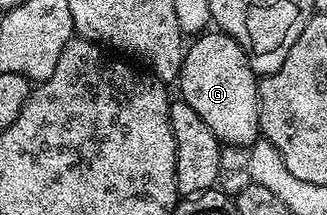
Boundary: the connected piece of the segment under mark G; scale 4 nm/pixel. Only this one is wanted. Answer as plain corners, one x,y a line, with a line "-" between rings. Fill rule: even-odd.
202,33
193,43
188,43
185,57
181,59
179,87
180,101
191,104
203,124
215,132
226,146
250,147
261,134
259,120
258,75
253,73
248,56
229,34
-
202,37
202,38
201,38

